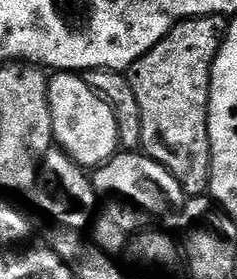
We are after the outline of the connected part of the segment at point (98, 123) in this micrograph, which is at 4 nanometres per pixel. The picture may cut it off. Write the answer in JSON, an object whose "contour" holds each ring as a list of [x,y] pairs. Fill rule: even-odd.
{"contour":[[[56,72],[48,80],[47,90],[49,91],[49,111],[53,119],[53,131],[55,132],[54,144],[61,147],[63,152],[69,154],[78,165],[91,171],[105,164],[107,160],[120,152],[117,119],[113,119],[113,111],[109,107],[109,103],[105,103],[105,99],[101,99],[101,95],[97,95],[93,91],[93,87],[89,87],[89,83],[85,83],[78,72]]]}

